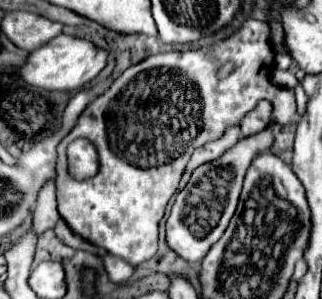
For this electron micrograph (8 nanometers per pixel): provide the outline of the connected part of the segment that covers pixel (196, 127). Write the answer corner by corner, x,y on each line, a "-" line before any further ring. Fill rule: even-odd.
248,19
234,35
224,41
210,43
198,49
156,53
126,69
100,97
88,103
88,107
80,113
74,129
58,145
56,201
58,213
66,221
66,225
88,243
106,249
110,255
124,259
132,267
138,267
140,263
154,257
158,251
158,221
162,219
170,197
178,189
184,167
196,147
208,141
216,141
228,127
240,125
244,115
252,111
260,99
272,103
270,123
274,127
282,129
292,123
296,115
296,97
292,89
276,87
270,81
274,56
270,47
268,23
-
78,137
88,137
96,145
100,155
98,175
86,181
76,181
66,171
66,147

